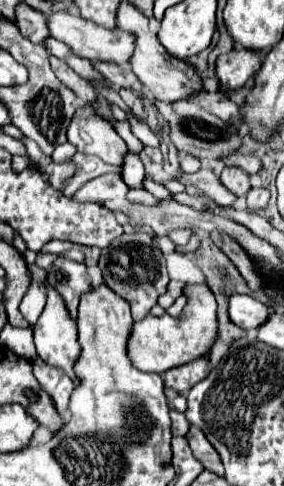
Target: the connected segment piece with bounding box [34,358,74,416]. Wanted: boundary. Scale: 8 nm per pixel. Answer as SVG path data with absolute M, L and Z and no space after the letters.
M40 358L34 360L34 376L40 382L42 390L52 398L58 414L64 416L64 412L68 410L70 394L74 390L72 380L68 380L68 376L64 376L64 372L44 364L44 360L40 360Z

